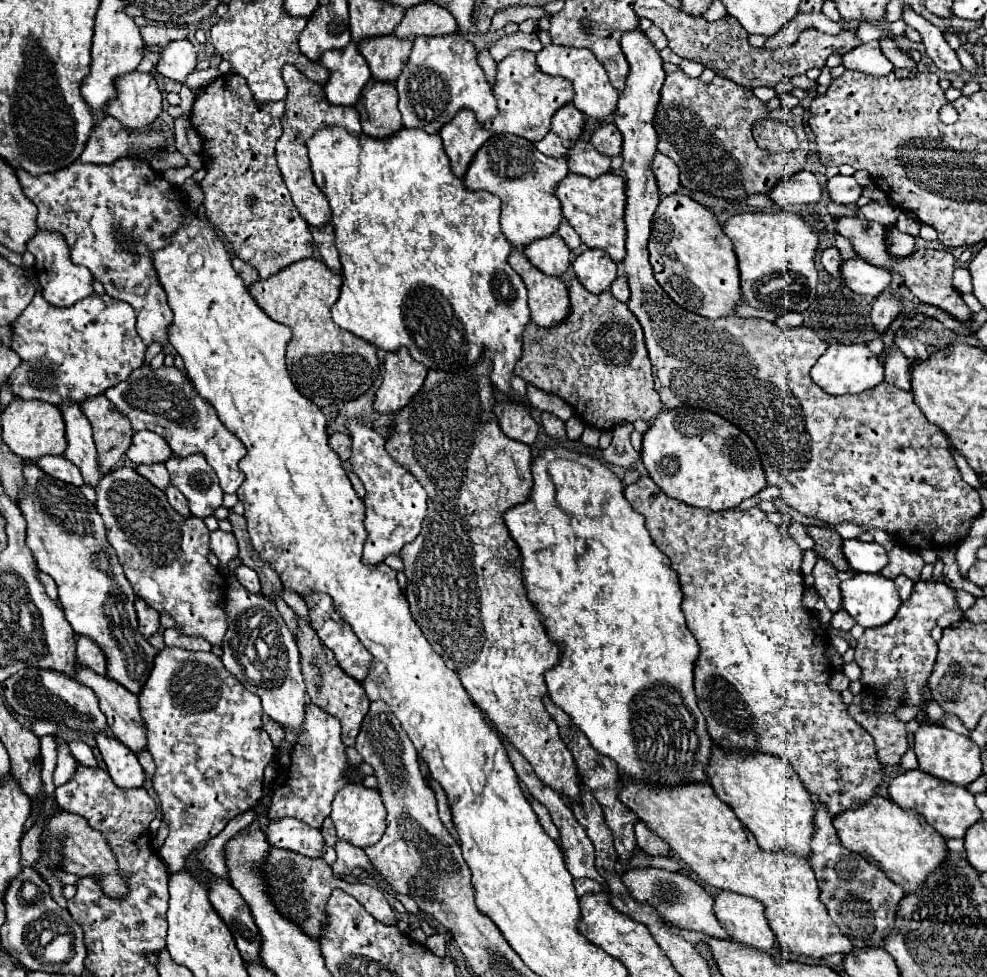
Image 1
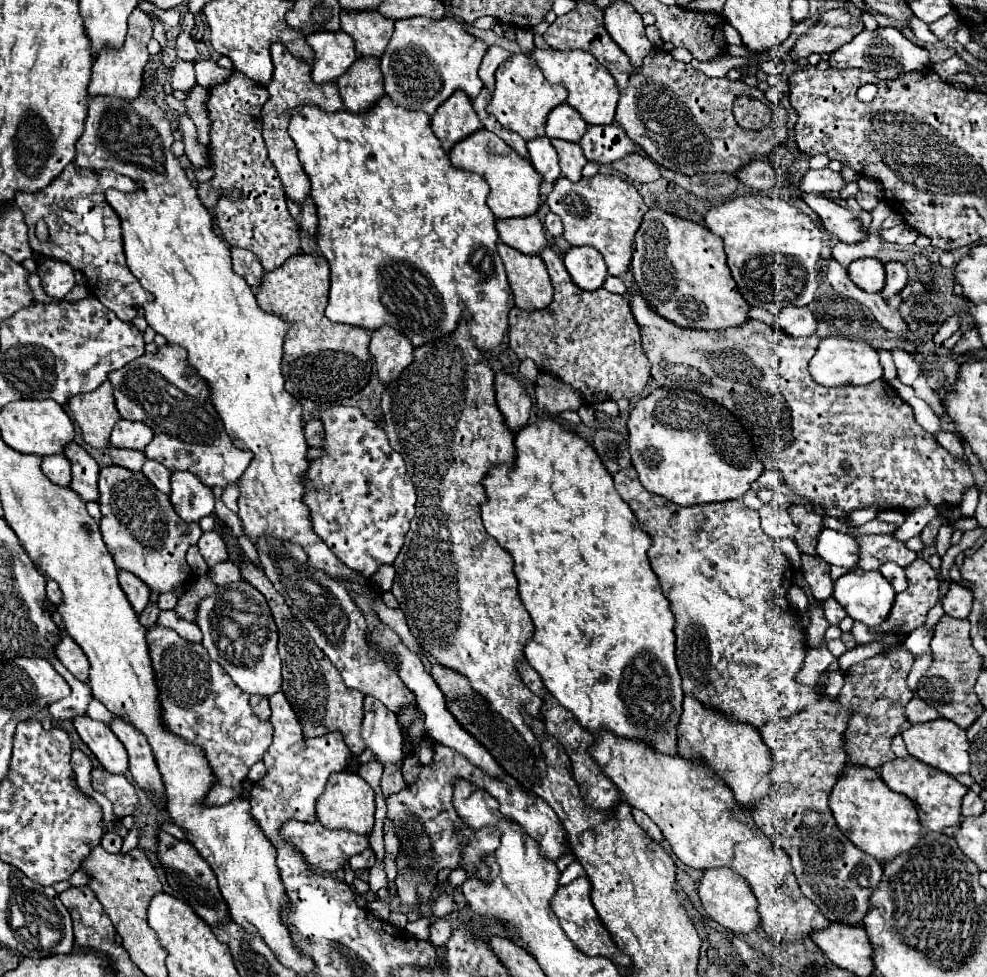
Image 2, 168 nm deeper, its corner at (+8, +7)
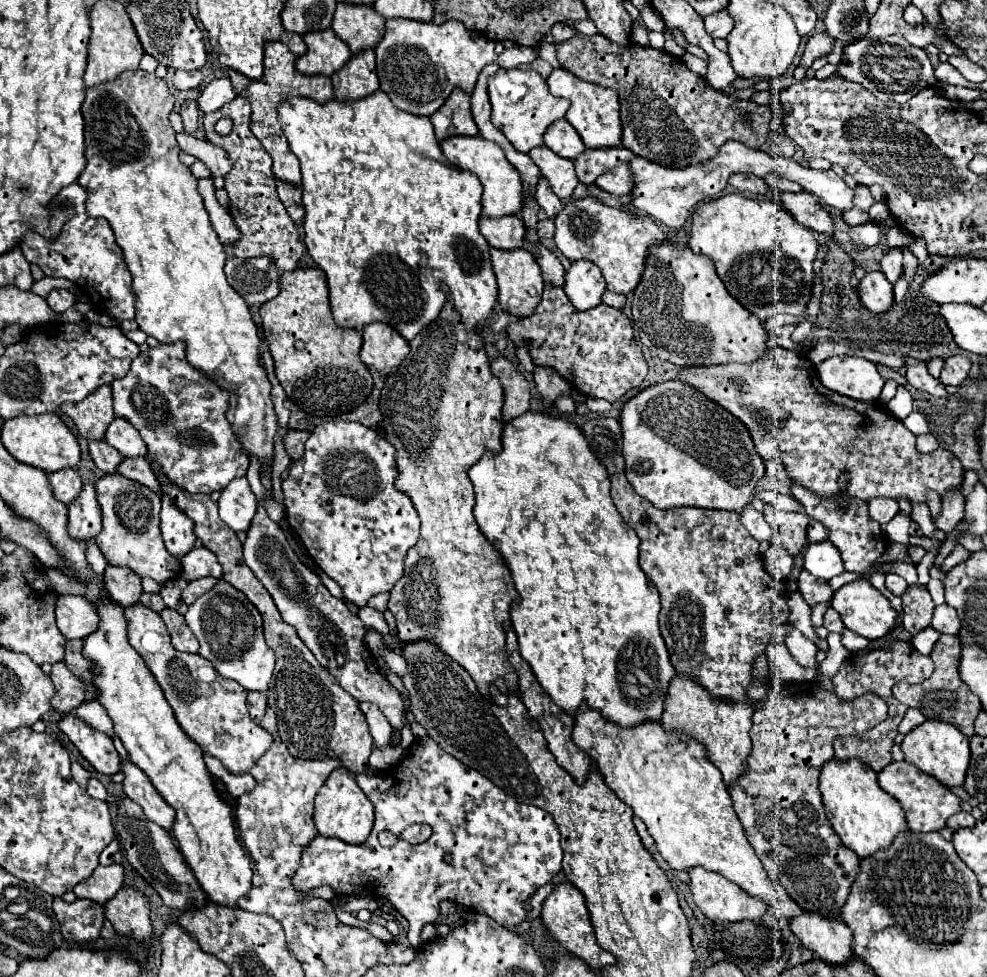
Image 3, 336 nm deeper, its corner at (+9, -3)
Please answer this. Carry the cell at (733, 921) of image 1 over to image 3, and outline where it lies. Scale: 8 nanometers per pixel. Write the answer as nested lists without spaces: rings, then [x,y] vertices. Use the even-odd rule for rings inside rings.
[[[693,868],[693,870],[689,870],[689,876],[691,876],[691,892],[695,898],[695,904],[711,922],[725,922],[725,924],[743,922],[743,920],[759,922],[767,910],[767,906],[759,898],[749,896],[745,890],[741,890],[737,884],[729,882],[727,878],[723,878],[717,872]]]

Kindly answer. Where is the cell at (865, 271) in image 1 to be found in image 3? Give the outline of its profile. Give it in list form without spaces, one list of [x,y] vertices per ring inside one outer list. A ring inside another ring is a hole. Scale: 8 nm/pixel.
[[[867,272],[859,282],[857,296],[871,312],[885,312],[893,304],[893,286],[881,272]]]

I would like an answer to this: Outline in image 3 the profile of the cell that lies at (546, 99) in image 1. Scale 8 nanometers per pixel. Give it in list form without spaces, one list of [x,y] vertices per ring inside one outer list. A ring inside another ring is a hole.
[[[501,68],[489,80],[489,100],[493,106],[493,126],[499,128],[519,152],[529,152],[535,146],[543,146],[543,134],[549,128],[549,124],[563,118],[569,108],[569,100],[551,96],[547,82],[537,72],[521,68]]]

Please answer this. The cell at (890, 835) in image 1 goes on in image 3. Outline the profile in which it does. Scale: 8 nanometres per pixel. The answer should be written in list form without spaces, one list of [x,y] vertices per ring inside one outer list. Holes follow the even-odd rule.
[[[831,760],[821,770],[821,796],[825,804],[825,814],[841,838],[841,842],[851,848],[859,858],[869,858],[877,850],[883,850],[897,838],[897,834],[907,830],[905,812],[901,804],[881,790],[877,782],[877,772],[859,760]]]

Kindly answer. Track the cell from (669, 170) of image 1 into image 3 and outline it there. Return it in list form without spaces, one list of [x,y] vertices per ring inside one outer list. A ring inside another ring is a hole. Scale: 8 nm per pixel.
[[[619,164],[617,168],[601,174],[601,178],[597,178],[595,184],[603,188],[605,192],[611,192],[617,196],[631,194],[633,192],[633,172],[629,170],[629,164]]]

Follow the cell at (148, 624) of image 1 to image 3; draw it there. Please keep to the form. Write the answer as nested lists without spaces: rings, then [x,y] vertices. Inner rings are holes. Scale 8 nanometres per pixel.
[[[109,564],[103,574],[103,582],[105,582],[105,588],[109,590],[111,598],[117,604],[121,604],[123,608],[137,604],[143,594],[141,578],[127,568],[119,568],[119,566]]]

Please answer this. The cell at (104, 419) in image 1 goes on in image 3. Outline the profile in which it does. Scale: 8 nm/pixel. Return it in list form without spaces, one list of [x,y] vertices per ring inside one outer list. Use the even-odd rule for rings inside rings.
[[[101,386],[99,390],[95,390],[95,394],[91,394],[83,402],[77,402],[77,404],[65,402],[61,410],[75,422],[83,438],[103,440],[105,430],[115,420],[111,386]]]

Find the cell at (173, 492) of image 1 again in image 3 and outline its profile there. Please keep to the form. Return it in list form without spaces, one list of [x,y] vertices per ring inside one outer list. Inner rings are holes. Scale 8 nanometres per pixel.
[[[125,458],[119,466],[119,474],[123,474],[125,478],[131,478],[135,482],[141,482],[143,486],[151,488],[153,492],[161,494],[161,484],[157,474],[153,472],[151,464],[147,462],[147,458]]]

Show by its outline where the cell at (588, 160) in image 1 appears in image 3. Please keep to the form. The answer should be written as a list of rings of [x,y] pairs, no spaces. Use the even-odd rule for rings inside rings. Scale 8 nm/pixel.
[[[541,146],[541,148],[533,148],[529,152],[529,156],[533,158],[533,162],[537,162],[541,176],[545,176],[551,186],[553,192],[565,202],[573,196],[573,190],[577,188],[577,174],[573,170],[573,160],[565,160],[561,156],[557,156],[551,148]]]

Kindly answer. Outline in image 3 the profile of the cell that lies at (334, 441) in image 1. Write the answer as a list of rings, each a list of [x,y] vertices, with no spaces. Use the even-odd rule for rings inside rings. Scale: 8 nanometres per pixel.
[[[289,430],[283,438],[285,450],[293,460],[301,460],[301,454],[305,452],[305,442],[309,438],[309,432],[297,432],[297,430]]]

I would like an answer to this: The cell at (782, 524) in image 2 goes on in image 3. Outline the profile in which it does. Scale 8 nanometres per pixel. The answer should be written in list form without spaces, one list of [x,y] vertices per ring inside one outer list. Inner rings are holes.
[[[751,504],[741,510],[741,522],[751,532],[751,536],[759,542],[769,542],[769,538],[773,536],[773,526]]]

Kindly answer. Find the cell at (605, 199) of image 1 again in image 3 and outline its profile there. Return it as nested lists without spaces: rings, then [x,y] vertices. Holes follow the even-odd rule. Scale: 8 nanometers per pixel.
[[[595,196],[567,200],[563,204],[561,214],[557,214],[553,222],[557,228],[555,232],[557,248],[569,260],[587,258],[595,262],[603,272],[607,290],[621,294],[633,292],[635,286],[639,284],[647,256],[647,246],[657,240],[667,240],[661,228],[649,216],[639,216],[639,214],[623,212],[619,208],[611,208]]]

